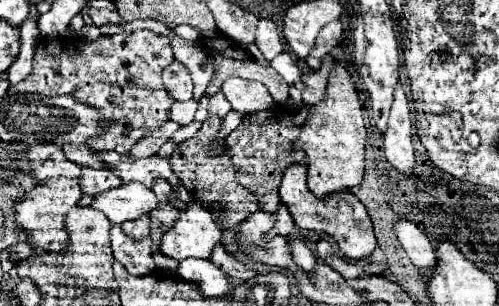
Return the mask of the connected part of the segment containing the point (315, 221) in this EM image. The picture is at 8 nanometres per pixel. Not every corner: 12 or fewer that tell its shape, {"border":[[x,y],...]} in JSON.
{"border":[[305,165],[279,185],[295,225],[321,229],[345,257],[369,257],[377,241],[365,205],[353,193],[319,199]]}

